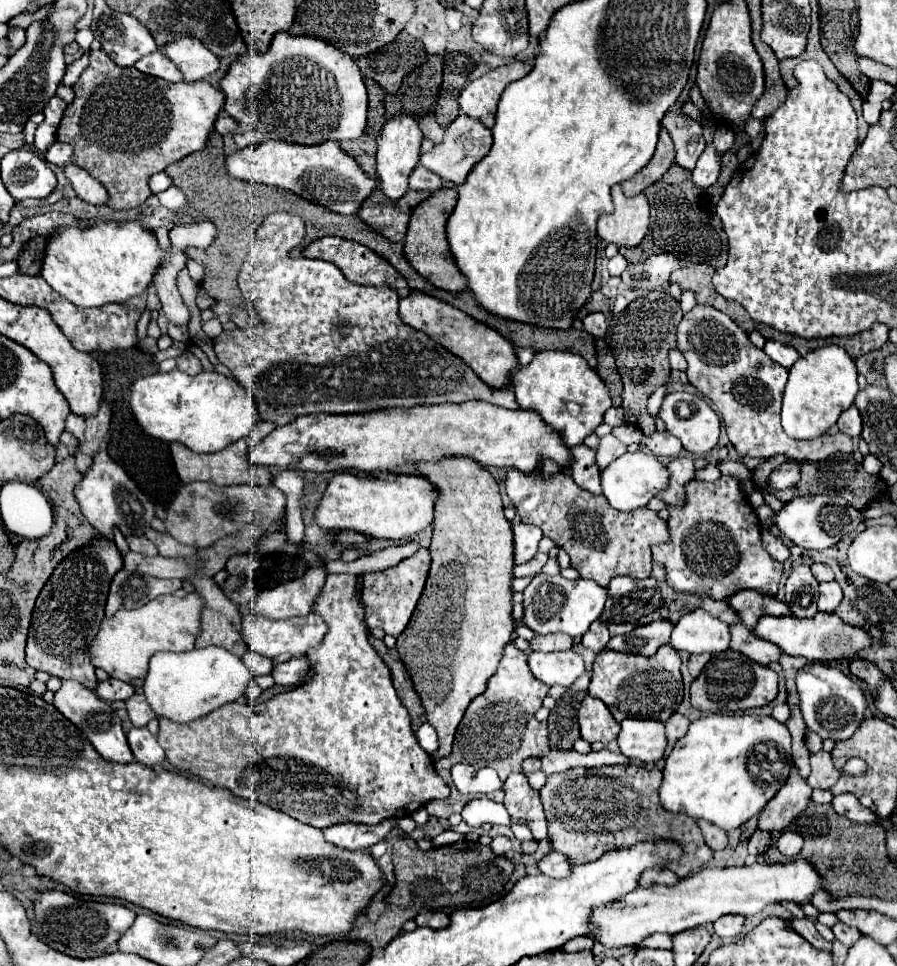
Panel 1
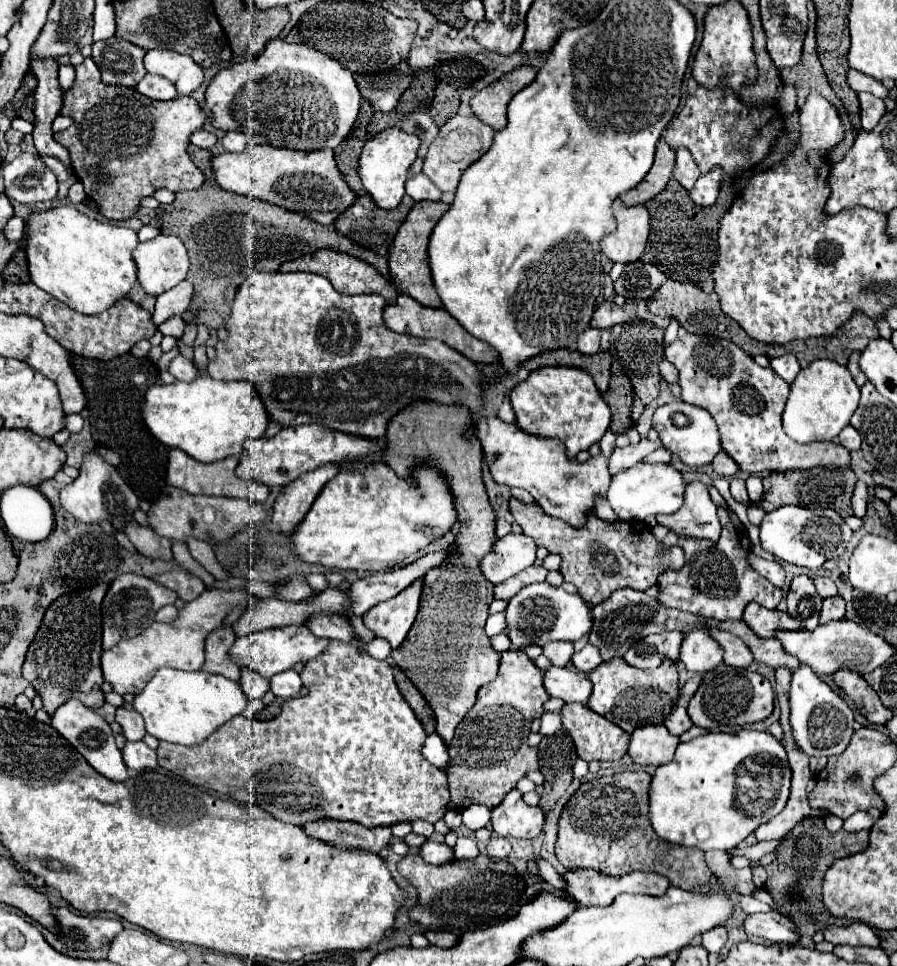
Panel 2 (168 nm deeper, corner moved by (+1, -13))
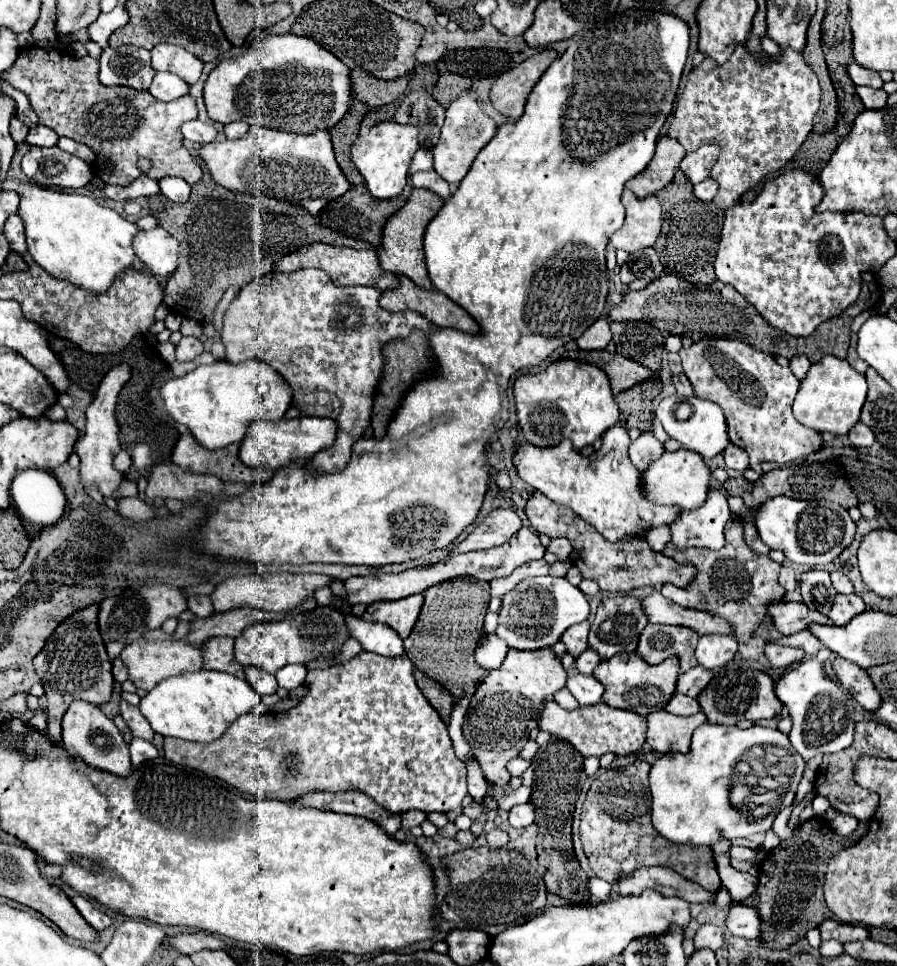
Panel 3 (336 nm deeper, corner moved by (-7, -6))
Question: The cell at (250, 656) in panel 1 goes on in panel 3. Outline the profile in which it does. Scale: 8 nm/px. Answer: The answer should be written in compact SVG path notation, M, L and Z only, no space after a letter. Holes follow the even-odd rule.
M247 666L245 668L245 674L247 674L247 680L249 684L261 694L261 696L267 696L267 694L275 694L277 692L277 680L273 674L267 674L255 666Z

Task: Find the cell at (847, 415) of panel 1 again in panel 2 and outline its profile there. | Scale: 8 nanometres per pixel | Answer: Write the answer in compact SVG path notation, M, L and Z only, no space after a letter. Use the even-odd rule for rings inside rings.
M847 425L841 433L839 433L839 439L841 439L841 445L847 449L847 451L857 451L859 445L861 445L861 437L859 433L855 431L855 427Z

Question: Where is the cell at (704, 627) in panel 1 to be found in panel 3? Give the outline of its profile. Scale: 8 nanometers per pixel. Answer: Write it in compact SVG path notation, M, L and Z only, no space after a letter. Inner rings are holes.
M707 634L699 638L695 656L697 662L703 668L719 670L727 662L731 662L737 654L737 640L733 636L721 636L721 634Z

